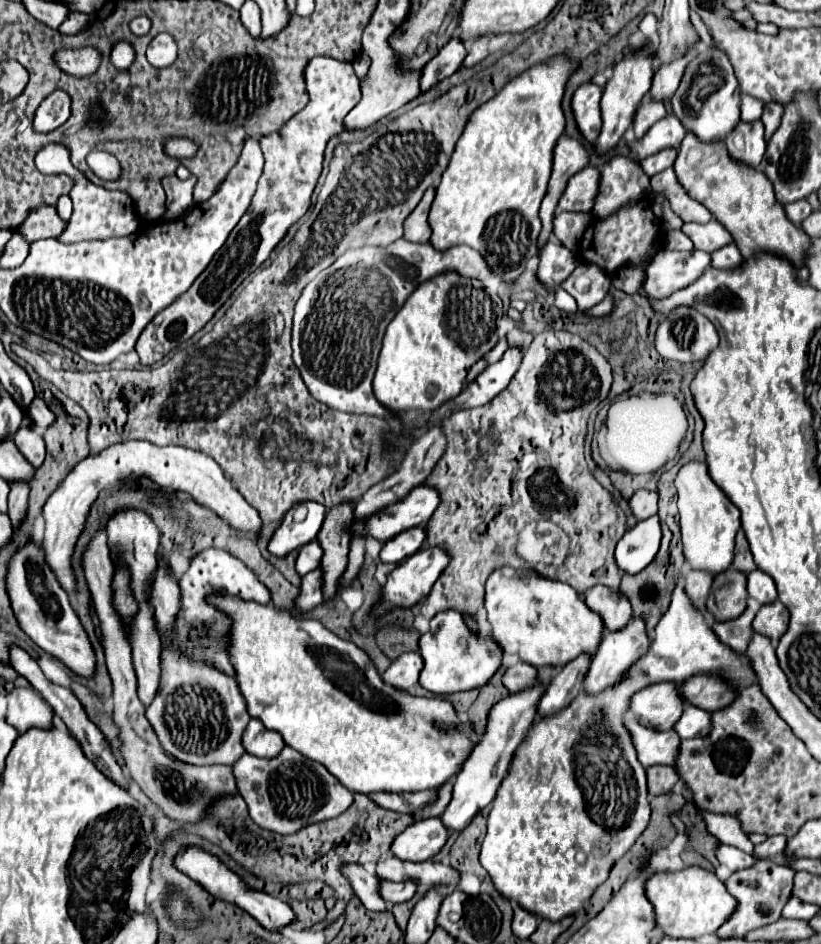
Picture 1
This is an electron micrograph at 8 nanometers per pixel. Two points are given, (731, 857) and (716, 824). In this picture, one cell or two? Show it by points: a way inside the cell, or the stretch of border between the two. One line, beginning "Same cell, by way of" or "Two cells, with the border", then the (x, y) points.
Two cells, with the border (719, 844), (726, 844), (738, 848), (739, 850), (742, 850), (744, 853), (750, 854), (752, 857), (756, 857)

